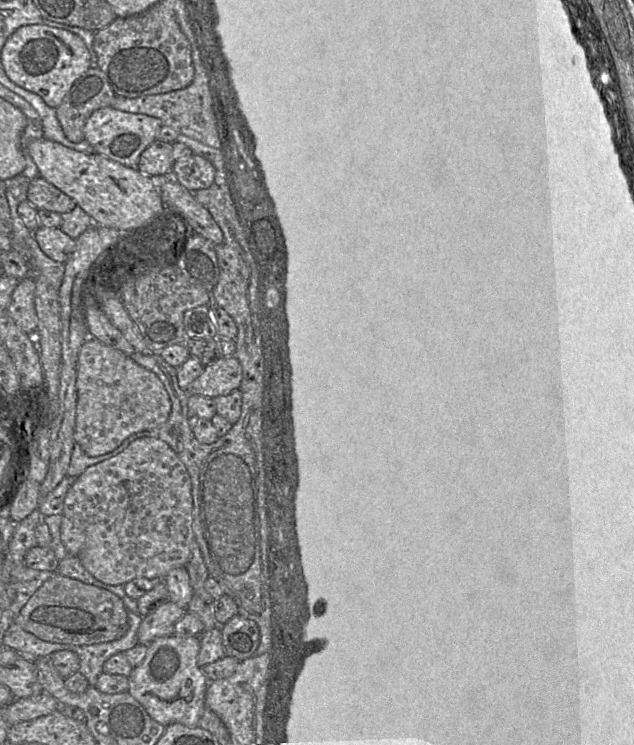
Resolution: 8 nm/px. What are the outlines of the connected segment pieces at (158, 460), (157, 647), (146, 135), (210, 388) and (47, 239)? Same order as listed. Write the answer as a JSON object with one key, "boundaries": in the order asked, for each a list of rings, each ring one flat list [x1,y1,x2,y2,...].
{"boundaries":[[[151,437,138,438,115,457,88,467,69,489,61,517,61,541,68,556,76,557,95,579,112,586,137,578,163,579,171,570,185,568,195,542,190,475,167,443]],[[175,635,150,643,143,662,128,677,128,693,137,700,149,716,167,727,182,724,198,727,209,681,197,665,199,637,180,638]],[[112,106,96,110,86,121,84,139,91,144,95,152,127,167,137,168,141,153,157,139,157,133,163,126,160,119,136,113,128,113]],[[221,357,204,367,203,372,189,386,187,393,208,398,226,396,239,389,242,380,242,367,236,357]],[[39,227,33,232,39,247,50,259,66,263,76,248,76,240,60,228]]]}

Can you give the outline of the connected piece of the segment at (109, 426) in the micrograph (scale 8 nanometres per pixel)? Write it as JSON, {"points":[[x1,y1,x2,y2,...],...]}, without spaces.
{"points":[[93,337,79,352,76,392,75,441,90,457,107,454,130,435,164,424,171,412,171,400,156,374]]}

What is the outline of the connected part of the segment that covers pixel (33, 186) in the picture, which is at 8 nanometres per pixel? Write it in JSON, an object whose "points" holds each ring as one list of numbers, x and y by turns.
{"points":[[41,177,30,181,27,201,38,210,44,209,59,214,71,212,77,206,73,199]]}

